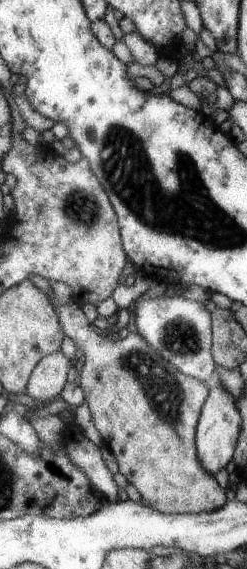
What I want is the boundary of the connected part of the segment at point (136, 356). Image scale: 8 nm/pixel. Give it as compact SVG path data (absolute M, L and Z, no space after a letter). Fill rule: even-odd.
M43 283L43 286L46 289L47 295L50 297L53 307L55 308L57 317L59 318L65 335L67 337L71 337L71 339L75 342L77 349L83 351L83 357L85 357L85 360L83 363L83 369L81 369L81 375L79 375L79 381L81 382L80 386L83 388L86 402L90 407L93 423L97 431L101 434L103 441L105 441L105 445L112 451L113 455L115 455L118 463L118 471L121 475L125 475L128 483L131 483L131 485L134 485L137 488L137 491L140 493L145 505L157 510L158 512L166 514L200 514L221 509L221 507L228 502L225 496L226 489L219 486L219 483L215 479L214 475L211 475L203 469L203 466L197 457L195 441L196 425L199 421L203 404L209 395L211 383L202 382L181 373L172 363L163 359L154 350L154 347L151 347L151 344L148 344L137 332L129 333L124 339L118 341L116 337L105 334L103 331L99 331L87 319L87 316L83 313L83 310L79 307L77 302L69 305L60 304L55 301L55 294L53 291L50 290L45 283Z

